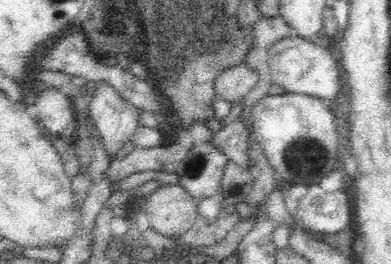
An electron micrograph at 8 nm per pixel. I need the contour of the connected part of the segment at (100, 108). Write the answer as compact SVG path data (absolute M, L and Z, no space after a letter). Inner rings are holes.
M97 81L94 95L89 99L89 116L91 122L95 124L95 134L101 140L109 160L115 160L116 156L122 151L127 141L131 141L134 132L143 121L143 114L135 107L132 107L126 99L123 99L109 81Z

